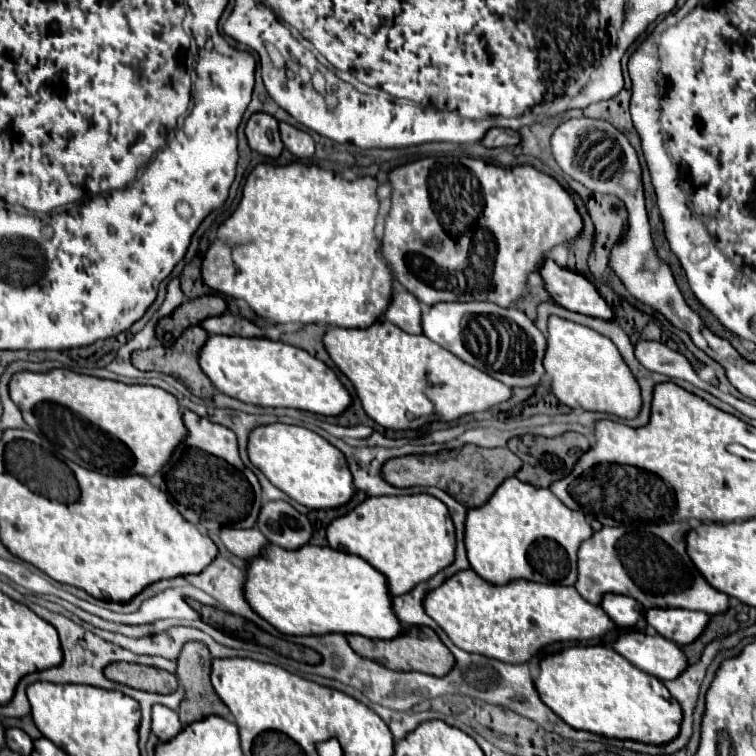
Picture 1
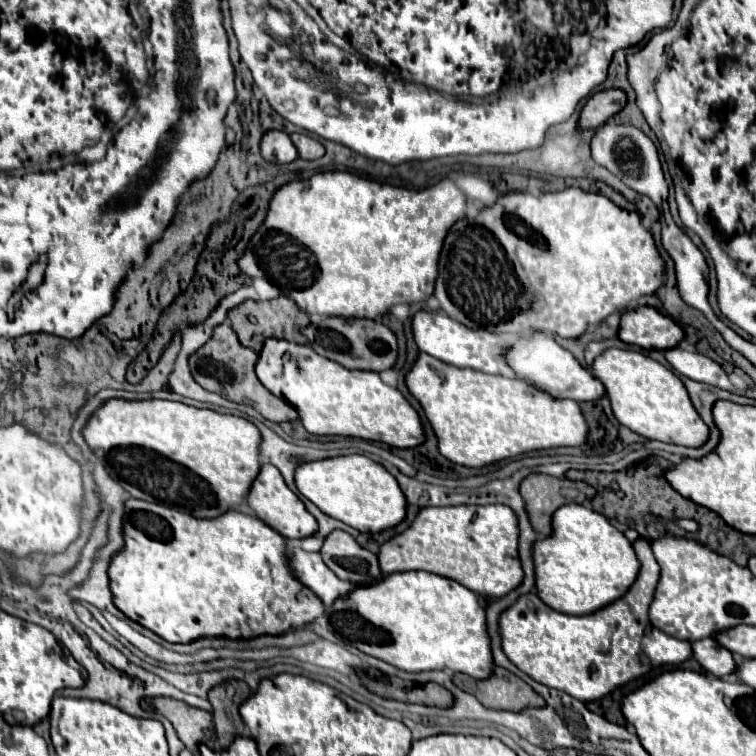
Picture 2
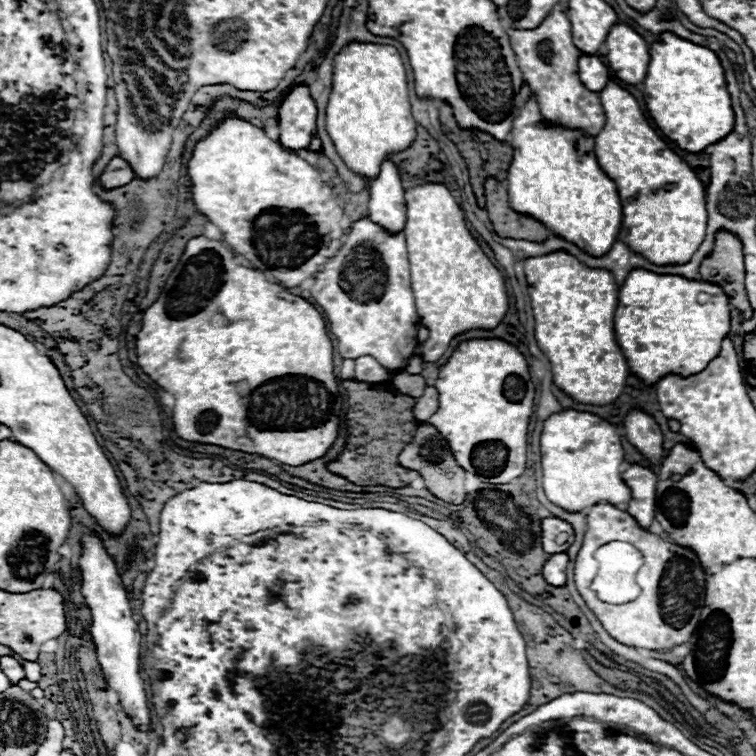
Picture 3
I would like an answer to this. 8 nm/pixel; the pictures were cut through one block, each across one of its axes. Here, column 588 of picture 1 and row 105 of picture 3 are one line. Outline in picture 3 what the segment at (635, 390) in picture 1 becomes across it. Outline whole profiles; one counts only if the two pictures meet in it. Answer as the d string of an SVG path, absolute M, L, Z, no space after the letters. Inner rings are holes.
M352 42L336 56L326 130L344 164L368 180L380 174L380 166L390 154L402 152L414 142L416 120L408 100L406 70L394 46Z

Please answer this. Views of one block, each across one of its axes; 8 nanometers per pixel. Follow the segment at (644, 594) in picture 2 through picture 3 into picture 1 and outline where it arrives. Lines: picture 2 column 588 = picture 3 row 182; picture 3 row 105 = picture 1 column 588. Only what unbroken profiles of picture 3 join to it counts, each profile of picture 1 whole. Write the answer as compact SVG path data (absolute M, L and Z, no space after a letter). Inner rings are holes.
M474 570L456 572L446 580L446 584L428 592L424 598L424 610L458 648L488 658L496 658L508 664L528 662L546 644L566 640L588 640L606 634L610 628L614 628L614 622L608 618L608 614L600 606L588 604L588 600L584 600L574 586L556 586L556 584L552 586L528 580L512 580L510 584L498 586L482 580Z

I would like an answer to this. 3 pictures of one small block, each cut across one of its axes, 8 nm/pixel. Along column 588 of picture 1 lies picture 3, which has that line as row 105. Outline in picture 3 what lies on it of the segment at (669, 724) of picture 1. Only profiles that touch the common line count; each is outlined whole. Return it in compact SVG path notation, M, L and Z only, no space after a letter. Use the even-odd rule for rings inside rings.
M662 34L650 46L650 66L642 90L644 102L656 126L678 148L704 152L710 144L734 130L734 110L726 92L724 68L712 50L676 38L674 34Z

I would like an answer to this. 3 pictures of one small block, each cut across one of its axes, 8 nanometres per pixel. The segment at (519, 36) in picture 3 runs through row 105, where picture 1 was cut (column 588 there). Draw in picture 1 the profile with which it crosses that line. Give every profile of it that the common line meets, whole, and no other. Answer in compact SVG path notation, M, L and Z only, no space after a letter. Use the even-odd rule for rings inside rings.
M670 522L670 524L650 524L638 528L602 528L582 542L578 550L578 580L574 588L592 604L600 604L602 594L616 592L636 598L644 608L686 608L700 610L706 614L726 612L728 596L710 588L706 580L698 574L694 564L686 554L686 532L690 522Z

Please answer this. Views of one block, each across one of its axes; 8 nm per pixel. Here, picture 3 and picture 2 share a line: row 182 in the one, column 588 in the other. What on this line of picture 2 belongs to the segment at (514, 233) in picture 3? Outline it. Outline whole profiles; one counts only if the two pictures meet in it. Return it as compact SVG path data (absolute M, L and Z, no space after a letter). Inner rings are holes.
M532 474L520 484L524 500L528 500L528 516L536 524L540 538L552 534L552 514L564 504L584 504L596 496L596 488L586 482L572 482L566 478L554 478L546 474Z

